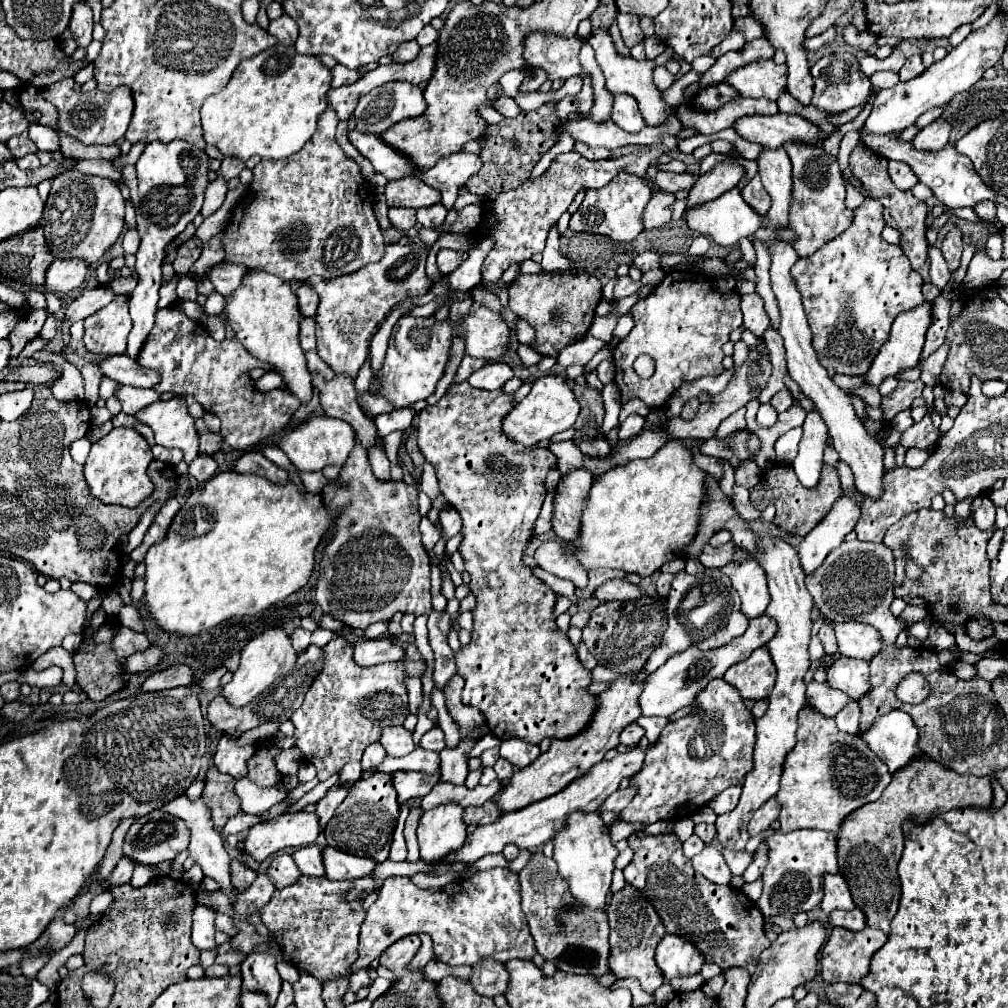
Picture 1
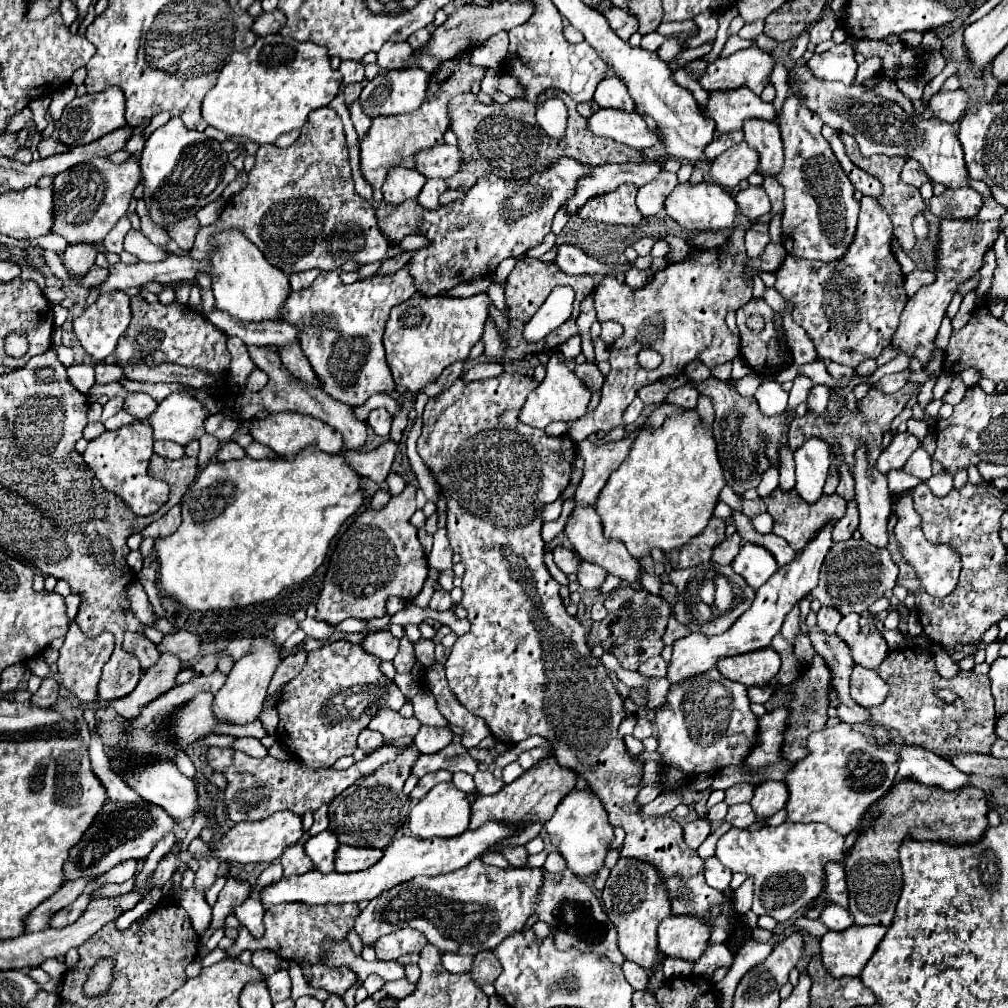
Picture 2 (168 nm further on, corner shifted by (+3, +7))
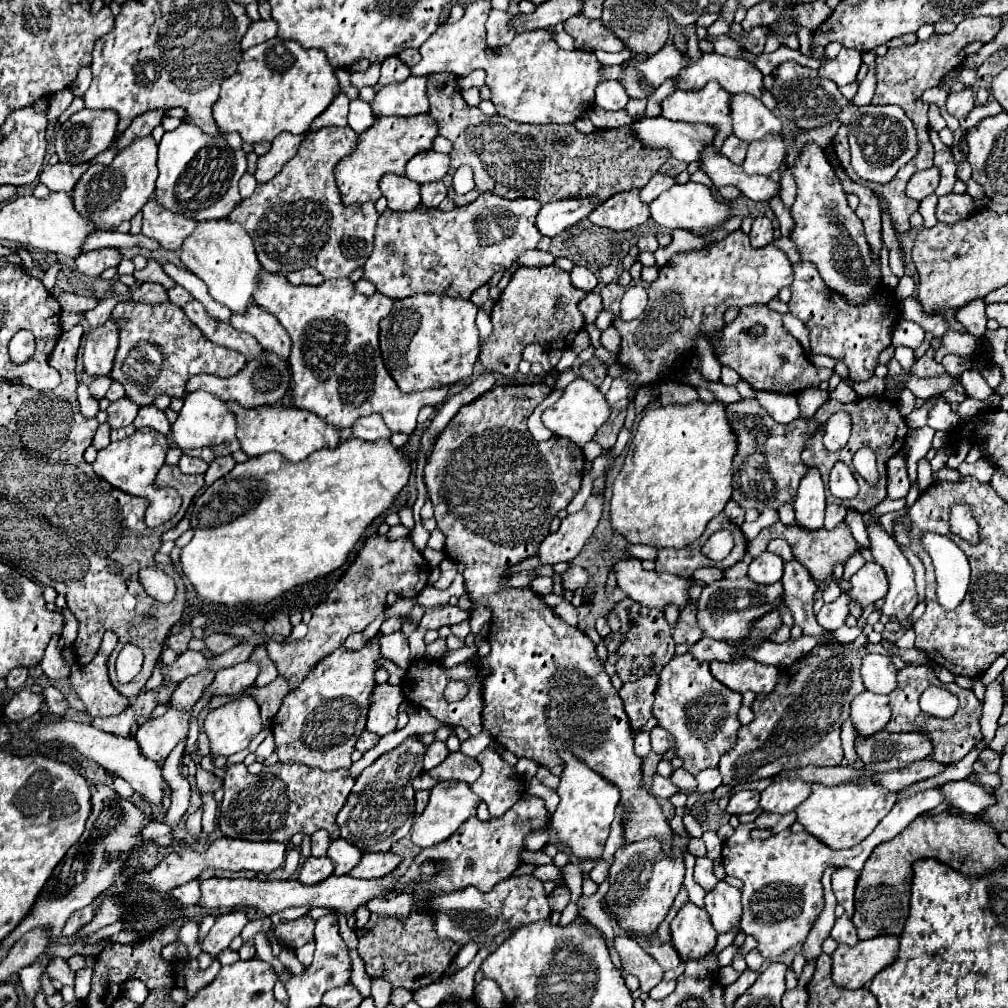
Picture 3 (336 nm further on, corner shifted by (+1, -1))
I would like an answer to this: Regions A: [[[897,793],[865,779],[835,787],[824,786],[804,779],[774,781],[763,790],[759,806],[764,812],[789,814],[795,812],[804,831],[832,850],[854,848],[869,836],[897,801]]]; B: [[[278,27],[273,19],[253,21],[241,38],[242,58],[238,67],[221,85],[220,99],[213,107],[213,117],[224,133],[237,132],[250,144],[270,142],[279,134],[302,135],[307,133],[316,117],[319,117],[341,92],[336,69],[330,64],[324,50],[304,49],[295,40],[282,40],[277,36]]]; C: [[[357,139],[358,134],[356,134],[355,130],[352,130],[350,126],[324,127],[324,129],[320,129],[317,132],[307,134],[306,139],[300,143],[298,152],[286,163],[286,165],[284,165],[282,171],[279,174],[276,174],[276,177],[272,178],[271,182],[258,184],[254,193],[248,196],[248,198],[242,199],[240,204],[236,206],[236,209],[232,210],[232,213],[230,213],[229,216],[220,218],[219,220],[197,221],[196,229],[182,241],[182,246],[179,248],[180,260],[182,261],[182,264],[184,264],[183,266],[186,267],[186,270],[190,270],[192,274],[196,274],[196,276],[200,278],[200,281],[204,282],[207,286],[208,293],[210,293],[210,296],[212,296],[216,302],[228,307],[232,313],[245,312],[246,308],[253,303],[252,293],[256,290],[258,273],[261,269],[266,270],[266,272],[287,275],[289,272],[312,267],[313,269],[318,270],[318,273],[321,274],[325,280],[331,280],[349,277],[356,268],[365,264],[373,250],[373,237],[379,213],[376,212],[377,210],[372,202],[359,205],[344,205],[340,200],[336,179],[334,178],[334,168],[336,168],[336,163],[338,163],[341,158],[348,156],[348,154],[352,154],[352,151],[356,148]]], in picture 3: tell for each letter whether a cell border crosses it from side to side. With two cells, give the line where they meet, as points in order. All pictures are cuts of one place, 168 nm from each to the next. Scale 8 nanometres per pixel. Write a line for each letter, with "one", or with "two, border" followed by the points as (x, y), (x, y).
A: two, border (813, 783), (810, 787), (810, 793), (795, 808), (795, 811)
B: two, border (276, 36), (259, 43), (242, 51)
C: two, border (226, 217), (232, 221), (237, 221), (244, 228), (253, 243), (254, 252), (261, 268)

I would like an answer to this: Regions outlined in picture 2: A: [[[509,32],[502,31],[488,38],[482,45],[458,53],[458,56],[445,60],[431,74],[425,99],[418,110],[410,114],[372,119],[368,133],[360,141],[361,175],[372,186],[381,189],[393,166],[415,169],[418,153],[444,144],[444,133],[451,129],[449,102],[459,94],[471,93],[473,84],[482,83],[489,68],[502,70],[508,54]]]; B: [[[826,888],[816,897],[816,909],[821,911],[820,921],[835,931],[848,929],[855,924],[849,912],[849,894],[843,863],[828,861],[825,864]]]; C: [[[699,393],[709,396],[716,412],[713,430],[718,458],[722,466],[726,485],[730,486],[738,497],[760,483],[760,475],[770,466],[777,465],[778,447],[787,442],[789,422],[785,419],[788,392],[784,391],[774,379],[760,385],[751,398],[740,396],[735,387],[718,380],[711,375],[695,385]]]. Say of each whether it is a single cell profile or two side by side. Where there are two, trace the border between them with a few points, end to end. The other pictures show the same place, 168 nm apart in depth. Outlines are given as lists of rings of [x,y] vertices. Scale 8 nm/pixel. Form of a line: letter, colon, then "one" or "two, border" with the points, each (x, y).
A: two, border (473, 49), (469, 60), (476, 65), (484, 65), (488, 68)
B: two, border (848, 909), (838, 903), (828, 902), (820, 910)
C: two, border (754, 395), (754, 401), (766, 416), (783, 414)

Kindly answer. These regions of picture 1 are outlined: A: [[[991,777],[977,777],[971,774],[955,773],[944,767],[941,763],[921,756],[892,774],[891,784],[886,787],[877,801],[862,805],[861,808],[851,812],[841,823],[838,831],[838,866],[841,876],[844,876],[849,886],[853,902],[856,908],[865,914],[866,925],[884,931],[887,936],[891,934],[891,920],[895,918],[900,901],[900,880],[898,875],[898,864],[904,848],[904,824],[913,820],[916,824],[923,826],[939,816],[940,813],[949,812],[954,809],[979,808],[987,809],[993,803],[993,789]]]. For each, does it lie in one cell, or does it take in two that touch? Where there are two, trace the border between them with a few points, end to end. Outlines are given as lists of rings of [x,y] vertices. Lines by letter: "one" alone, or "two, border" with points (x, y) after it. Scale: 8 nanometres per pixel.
A: one

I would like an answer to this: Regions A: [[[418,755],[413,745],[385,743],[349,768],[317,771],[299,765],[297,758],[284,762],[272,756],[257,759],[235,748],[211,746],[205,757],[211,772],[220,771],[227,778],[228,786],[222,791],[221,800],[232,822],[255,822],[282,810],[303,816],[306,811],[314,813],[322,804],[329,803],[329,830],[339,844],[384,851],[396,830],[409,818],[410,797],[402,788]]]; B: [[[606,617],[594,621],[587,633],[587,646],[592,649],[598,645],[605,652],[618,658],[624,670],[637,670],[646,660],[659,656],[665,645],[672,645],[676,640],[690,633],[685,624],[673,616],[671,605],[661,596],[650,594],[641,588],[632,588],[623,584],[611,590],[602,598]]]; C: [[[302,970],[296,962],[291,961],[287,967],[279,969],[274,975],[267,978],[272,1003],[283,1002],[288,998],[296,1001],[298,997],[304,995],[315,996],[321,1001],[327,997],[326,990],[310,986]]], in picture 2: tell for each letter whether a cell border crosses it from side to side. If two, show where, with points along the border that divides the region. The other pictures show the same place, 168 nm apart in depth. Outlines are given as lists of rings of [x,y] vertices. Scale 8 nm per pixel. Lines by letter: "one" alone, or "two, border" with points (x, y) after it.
A: two, border (410, 745), (392, 760), (382, 763), (369, 773), (359, 777), (328, 802)
B: two, border (672, 615), (667, 621), (662, 634), (662, 641), (665, 644)
C: two, border (284, 968), (290, 979), (290, 997)

